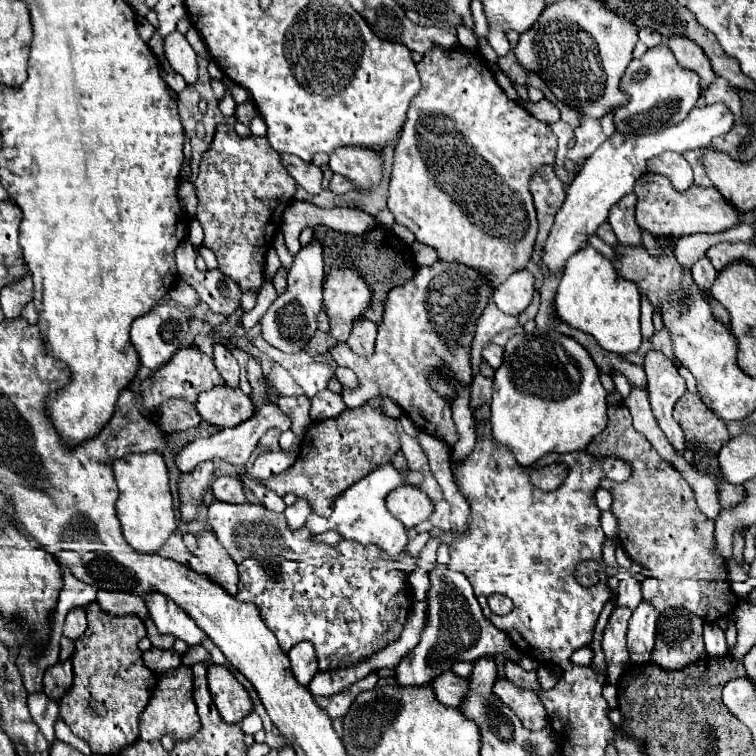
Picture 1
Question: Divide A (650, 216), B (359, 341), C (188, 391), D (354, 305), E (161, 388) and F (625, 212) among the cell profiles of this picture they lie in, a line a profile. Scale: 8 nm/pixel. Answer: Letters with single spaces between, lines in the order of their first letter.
A
B
C E
D
F

